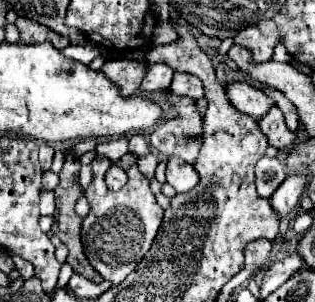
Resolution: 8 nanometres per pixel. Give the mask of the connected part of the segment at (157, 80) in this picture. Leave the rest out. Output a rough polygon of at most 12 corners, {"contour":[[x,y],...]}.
{"contour":[[165,63],[149,65],[141,89],[161,91],[171,85],[173,69]]}

